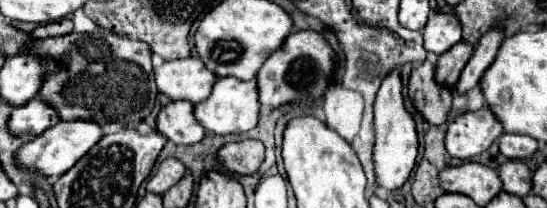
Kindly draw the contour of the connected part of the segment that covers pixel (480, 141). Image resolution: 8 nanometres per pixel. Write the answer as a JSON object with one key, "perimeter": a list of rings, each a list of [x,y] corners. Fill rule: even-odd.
{"perimeter":[[[488,106],[476,112],[460,114],[446,132],[446,150],[450,156],[468,160],[482,154],[498,136],[502,134],[502,124],[494,118]]]}

